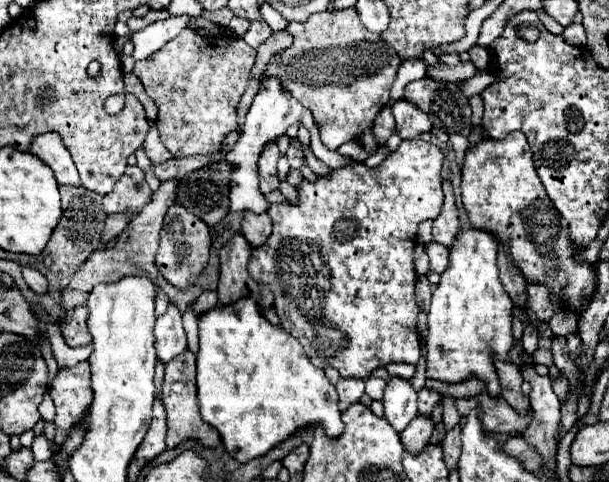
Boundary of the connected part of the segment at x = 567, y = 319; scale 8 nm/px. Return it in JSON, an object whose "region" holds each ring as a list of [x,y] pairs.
{"region":[[[557,312],[548,322],[555,336],[567,336],[577,330],[578,315],[574,312]]]}

